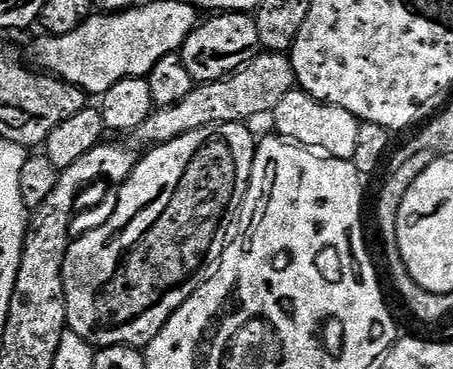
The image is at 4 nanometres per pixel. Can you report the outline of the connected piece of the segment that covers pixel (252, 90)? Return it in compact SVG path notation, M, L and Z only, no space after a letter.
M263 50L230 76L196 83L191 92L181 98L181 102L155 108L151 116L145 118L145 122L141 122L141 126L135 129L133 136L146 146L158 146L210 124L251 122L254 116L274 113L277 102L281 102L281 98L285 98L285 94L292 92L295 87L295 71L290 59L282 52Z

